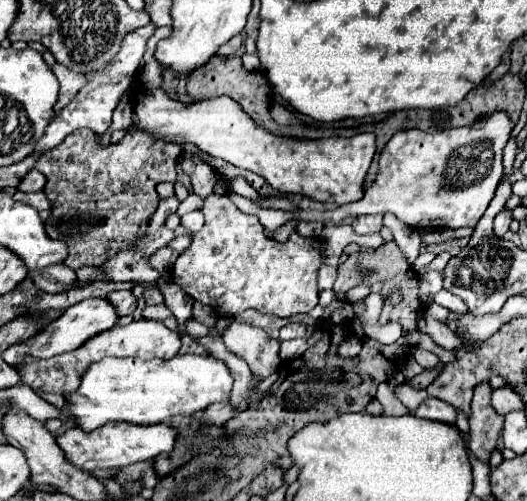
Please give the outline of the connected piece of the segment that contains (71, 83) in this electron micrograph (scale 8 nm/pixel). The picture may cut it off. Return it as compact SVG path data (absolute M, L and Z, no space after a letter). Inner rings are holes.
M55 63L55 65L51 67L51 71L55 73L55 77L57 77L59 83L61 83L59 99L57 99L57 103L55 103L55 111L61 111L61 109L77 95L77 91L85 85L85 77L83 77L81 73L73 73L73 71L61 67L59 63Z

